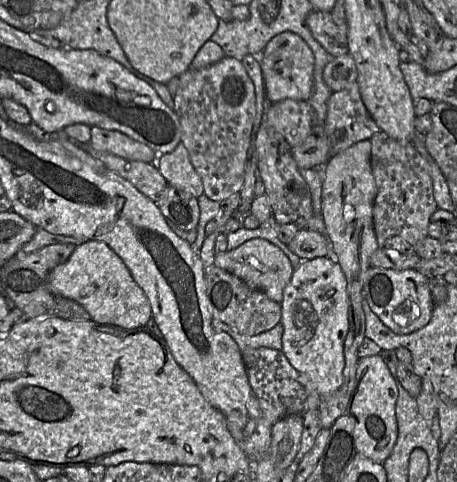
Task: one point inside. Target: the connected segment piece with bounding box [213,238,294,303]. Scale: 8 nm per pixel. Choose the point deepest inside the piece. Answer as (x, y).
(261, 265)

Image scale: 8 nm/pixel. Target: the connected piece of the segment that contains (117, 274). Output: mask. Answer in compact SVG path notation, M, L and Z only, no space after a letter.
M90 240L76 246L65 262L50 271L48 287L53 294L78 302L89 313L91 320L102 325L136 329L146 327L152 318L151 306L144 291L134 281L125 263L103 241Z

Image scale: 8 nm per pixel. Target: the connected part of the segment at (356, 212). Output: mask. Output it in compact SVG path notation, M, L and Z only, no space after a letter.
M362 140L346 150L330 157L323 166L321 192L322 218L327 238L331 245L331 256L341 267L347 280L349 330L344 342L345 368L342 385L326 396L319 408L322 428L331 429L335 421L347 413L347 406L354 390L358 353L357 350L365 338L365 316L362 309L363 285L370 258L379 248L373 225L373 204L377 186L371 169L371 143Z

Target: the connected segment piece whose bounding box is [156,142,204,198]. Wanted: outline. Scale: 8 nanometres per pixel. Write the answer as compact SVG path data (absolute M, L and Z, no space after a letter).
M181 142L172 152L158 154L156 168L169 185L188 191L196 198L203 194L201 178L193 168L188 151Z

